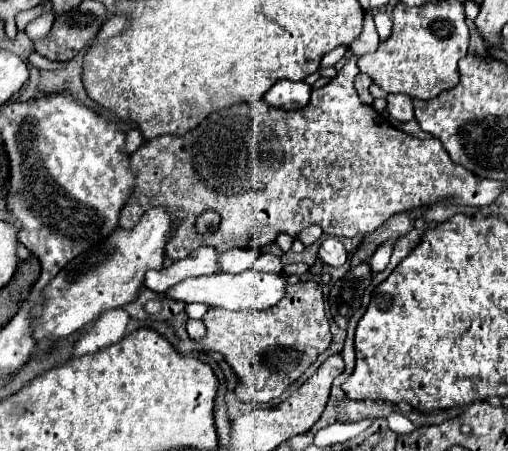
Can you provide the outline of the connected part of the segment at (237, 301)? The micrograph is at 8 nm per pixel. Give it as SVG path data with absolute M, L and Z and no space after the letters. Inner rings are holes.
M247 269L243 273L231 275L231 273L215 273L207 277L193 277L187 281L181 281L179 285L173 285L167 289L167 297L173 301L183 301L183 303L205 303L209 307L221 307L221 309L231 309L231 311L241 311L241 309L255 309L263 311L275 305L285 293L285 281L277 273L259 273L253 269Z

